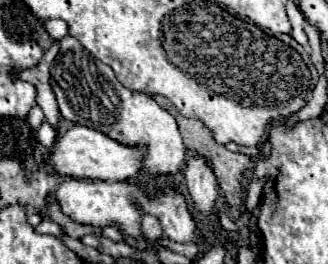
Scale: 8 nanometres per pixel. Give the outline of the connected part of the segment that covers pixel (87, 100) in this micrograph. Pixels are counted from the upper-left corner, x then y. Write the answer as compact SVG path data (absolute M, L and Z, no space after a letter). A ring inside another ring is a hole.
M64 36L60 40L60 52L50 66L50 84L66 120L104 132L122 144L146 144L146 174L176 174L184 168L186 148L182 144L174 116L162 110L152 96L122 86L116 80L112 68L96 60L76 38Z

